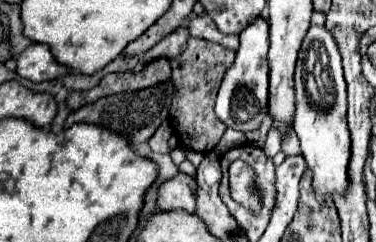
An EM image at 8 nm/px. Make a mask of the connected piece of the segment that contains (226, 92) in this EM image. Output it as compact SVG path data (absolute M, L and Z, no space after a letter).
M259 17L239 35L239 49L233 65L227 69L215 103L217 117L235 131L251 131L257 129L263 121L265 105L267 105L267 89L269 89L269 67L267 67L267 49L269 49L269 25Z

